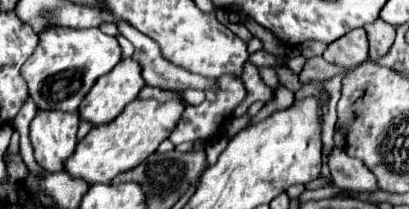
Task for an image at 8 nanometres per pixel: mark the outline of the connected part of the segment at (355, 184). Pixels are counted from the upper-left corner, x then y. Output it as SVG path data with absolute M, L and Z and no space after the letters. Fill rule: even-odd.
M334 149L330 153L328 167L330 167L332 183L338 189L356 191L356 193L374 193L374 191L378 191L376 177L366 171L366 167L364 167L364 163L360 163L360 159L348 157L342 149Z

